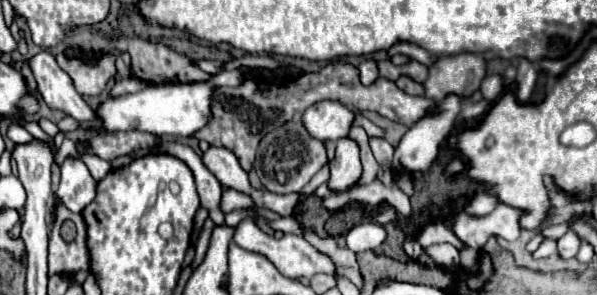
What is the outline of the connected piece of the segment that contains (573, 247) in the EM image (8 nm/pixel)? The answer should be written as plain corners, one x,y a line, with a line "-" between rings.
569,230
569,232
565,232
565,234
557,240
557,254
559,254
559,258
563,258
563,260
573,258
573,256
577,254
579,246
581,246
581,240
577,238
575,232

